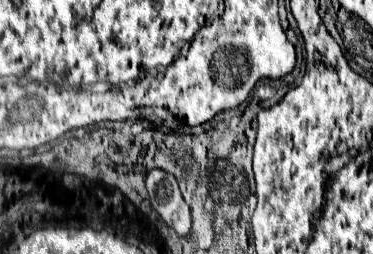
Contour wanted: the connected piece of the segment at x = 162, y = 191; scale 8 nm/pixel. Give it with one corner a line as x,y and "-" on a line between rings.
153,168
145,176
145,186
151,206
161,220
171,226
179,236
187,236
191,230
191,210
183,200
173,174

